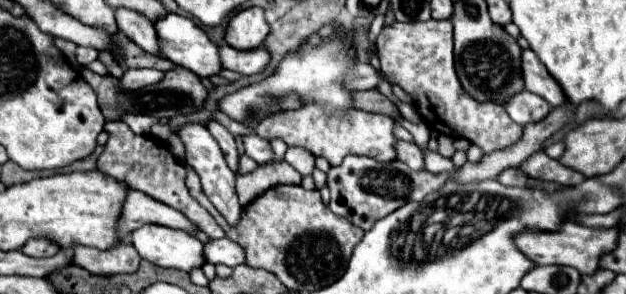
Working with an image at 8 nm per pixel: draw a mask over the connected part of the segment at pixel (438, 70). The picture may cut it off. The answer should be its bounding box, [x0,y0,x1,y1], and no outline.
[377,21,523,155]

